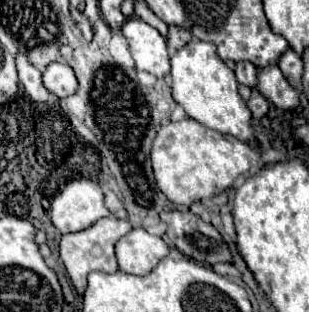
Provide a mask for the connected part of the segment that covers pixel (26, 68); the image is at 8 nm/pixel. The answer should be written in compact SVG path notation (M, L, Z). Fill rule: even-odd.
M24 54L16 56L16 66L18 66L18 76L20 76L20 84L26 88L28 96L34 102L46 102L48 100L48 90L44 88L42 80L40 80L40 70L36 70L30 60Z

